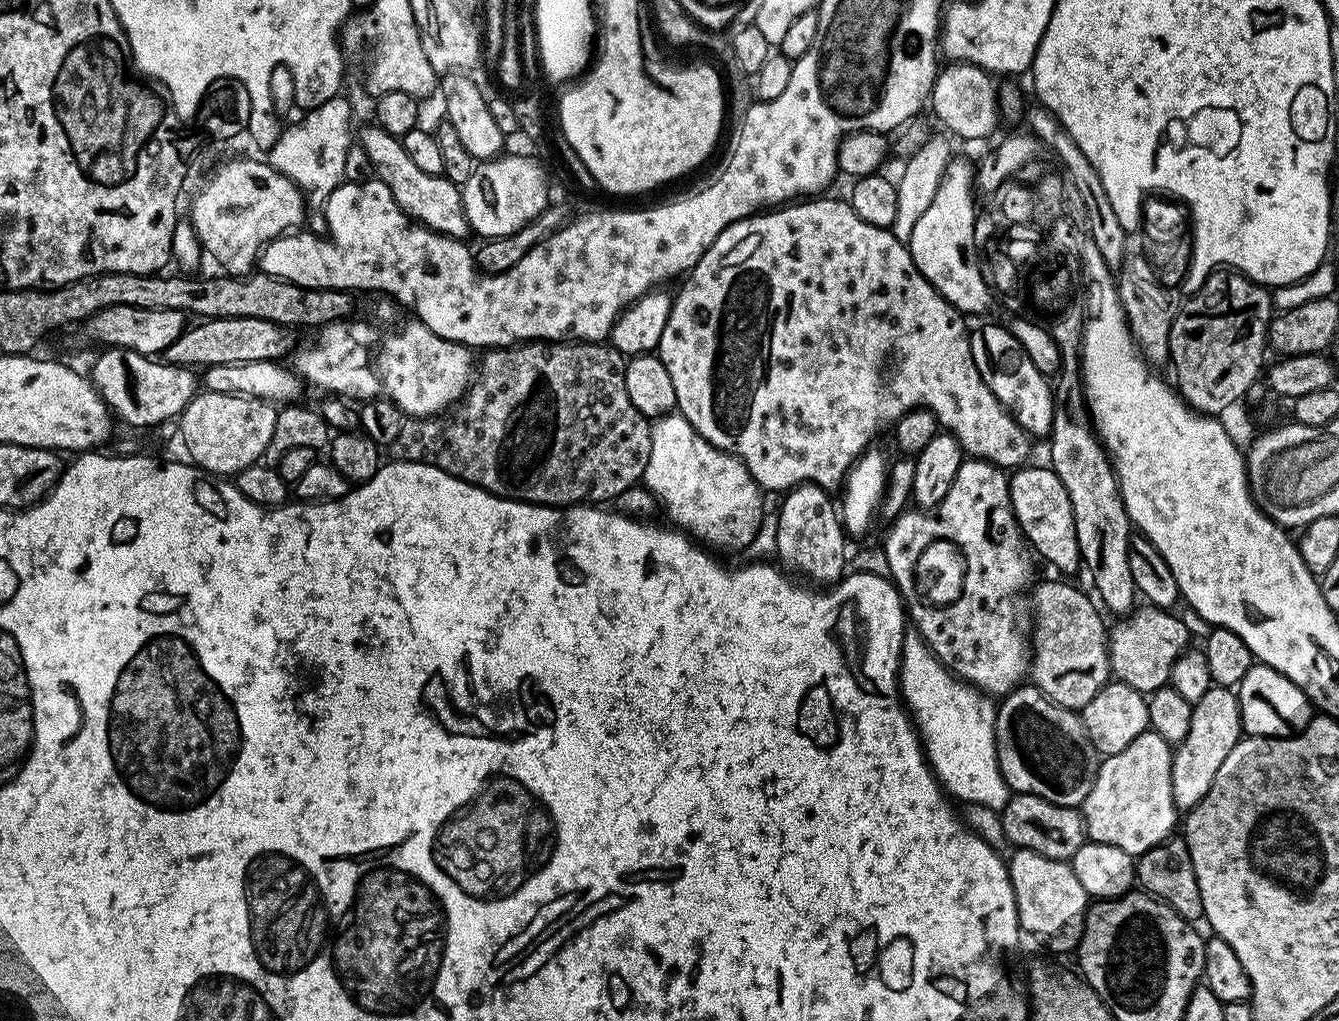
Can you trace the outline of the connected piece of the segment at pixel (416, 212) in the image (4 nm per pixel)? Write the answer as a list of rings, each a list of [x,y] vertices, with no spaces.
[[[378,126],[372,128],[359,129],[358,144],[364,148],[369,155],[370,162],[373,164],[375,179],[382,181],[386,186],[390,186],[390,194],[398,202],[398,206],[405,212],[413,222],[428,228],[431,232],[440,232],[444,236],[453,236],[456,240],[467,241],[470,236],[470,225],[468,216],[464,212],[462,203],[461,185],[450,182],[445,176],[431,176],[425,174],[414,161],[411,160],[410,154],[406,154],[403,143],[397,137],[390,135],[386,130]]]

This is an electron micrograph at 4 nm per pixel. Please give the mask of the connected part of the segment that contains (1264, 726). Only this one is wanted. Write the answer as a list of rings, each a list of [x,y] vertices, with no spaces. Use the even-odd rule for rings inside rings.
[[[1259,662],[1253,663],[1252,668],[1246,670],[1246,674],[1240,679],[1238,695],[1240,697],[1240,726],[1249,736],[1294,736],[1307,728],[1314,715],[1312,701],[1299,686],[1290,682],[1286,674],[1278,674],[1278,670]]]

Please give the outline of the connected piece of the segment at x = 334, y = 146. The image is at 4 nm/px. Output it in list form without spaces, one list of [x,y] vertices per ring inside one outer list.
[[[345,95],[335,96],[330,99],[328,102],[324,102],[322,106],[318,106],[313,109],[309,109],[303,116],[305,116],[302,120],[298,121],[294,126],[288,127],[288,125],[281,131],[280,136],[277,138],[274,146],[267,151],[266,154],[266,162],[271,165],[276,172],[283,174],[284,176],[290,178],[291,181],[295,182],[301,188],[301,191],[305,194],[305,199],[307,200],[306,204],[306,228],[307,231],[314,233],[316,236],[327,237],[328,234],[328,223],[326,222],[326,218],[324,216],[324,203],[328,200],[329,195],[336,189],[339,188],[340,185],[345,181],[345,172],[344,166],[346,165],[346,154],[348,154],[348,150],[354,142],[354,128],[352,132],[352,106],[345,99]]]

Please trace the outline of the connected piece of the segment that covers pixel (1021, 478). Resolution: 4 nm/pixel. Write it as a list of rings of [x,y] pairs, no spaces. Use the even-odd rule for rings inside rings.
[[[1021,466],[1009,475],[1008,489],[1016,521],[1024,539],[1041,561],[1053,564],[1057,573],[1068,574],[1081,567],[1080,547],[1074,530],[1074,510],[1070,506],[1070,494],[1062,486],[1062,478],[1050,466],[1032,468]],[[1041,556],[1041,557],[1040,557]]]

